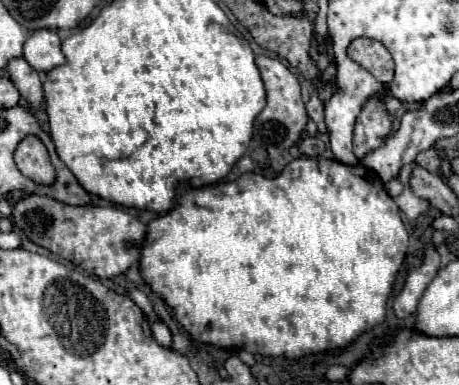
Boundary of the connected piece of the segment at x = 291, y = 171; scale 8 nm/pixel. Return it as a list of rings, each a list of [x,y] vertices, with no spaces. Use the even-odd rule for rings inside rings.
[[[300,157],[294,159],[284,171],[272,179],[244,173],[236,181],[208,185],[200,189],[178,189],[178,205],[166,215],[154,219],[148,225],[146,241],[142,243],[142,259],[140,271],[144,281],[156,291],[176,313],[178,323],[190,333],[190,337],[198,343],[214,345],[220,349],[244,349],[252,355],[264,357],[284,357],[284,359],[300,359],[304,355],[324,353],[326,349],[340,349],[354,343],[362,333],[376,327],[386,319],[386,303],[396,279],[396,273],[406,257],[408,249],[408,231],[404,229],[400,209],[394,199],[384,191],[380,177],[362,165],[342,165],[338,161],[330,161],[324,157]]]

